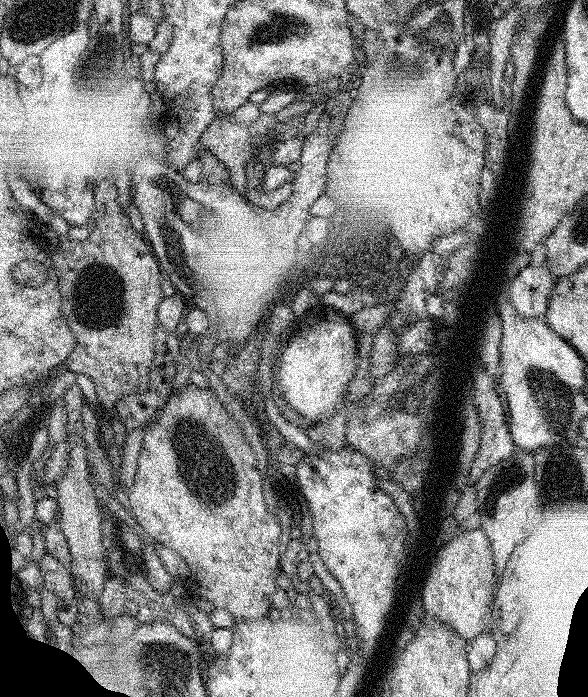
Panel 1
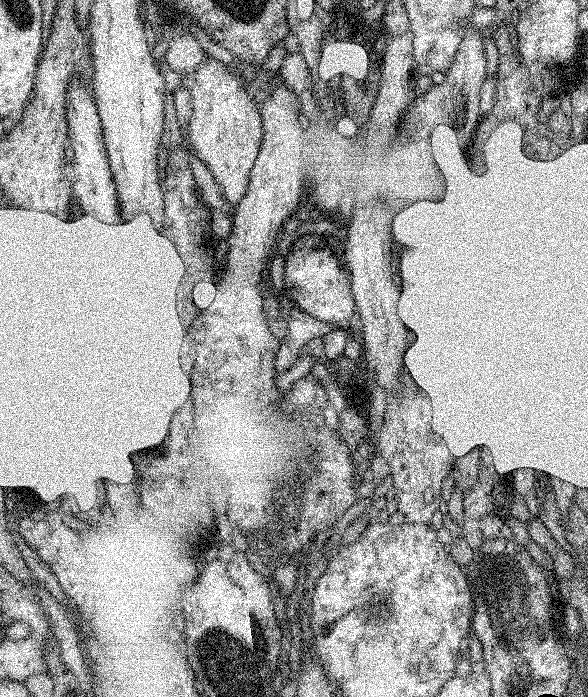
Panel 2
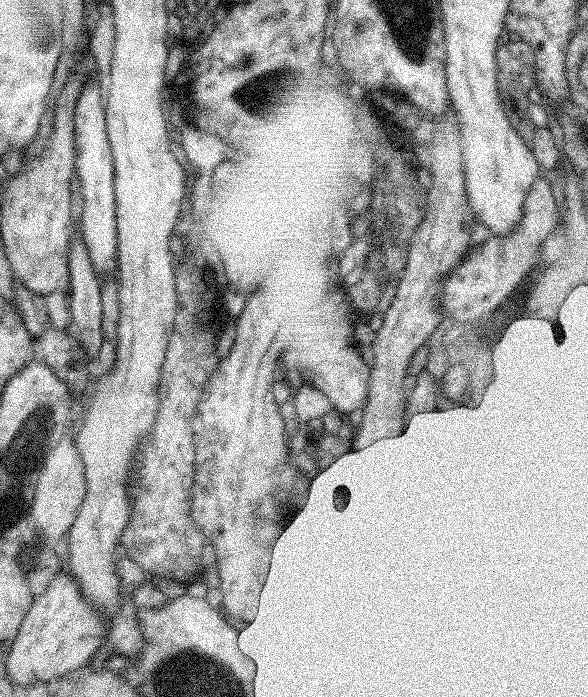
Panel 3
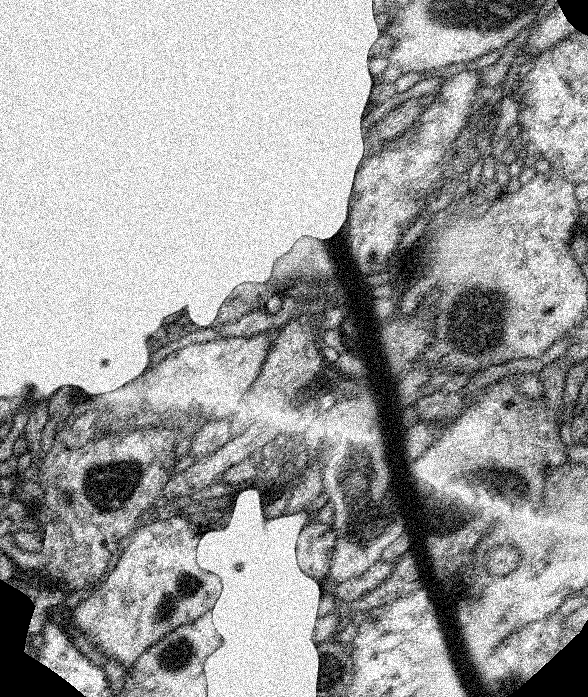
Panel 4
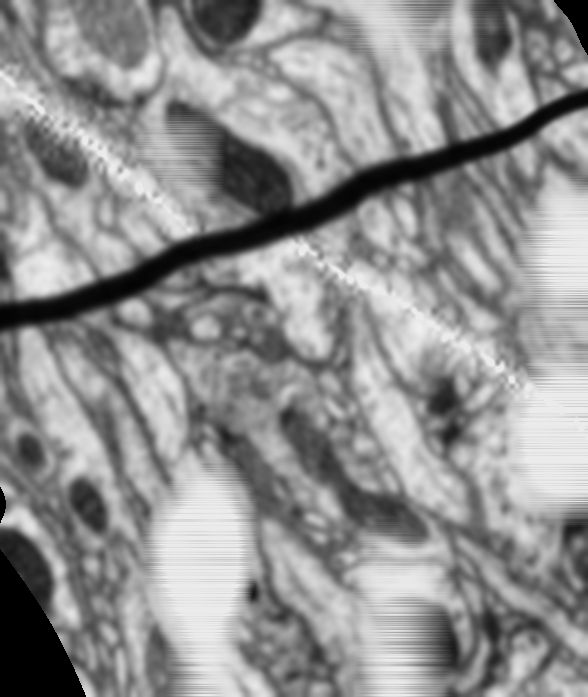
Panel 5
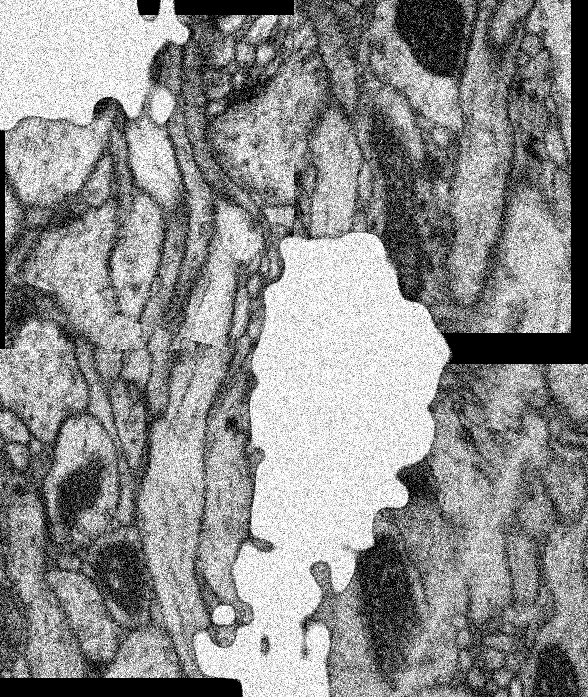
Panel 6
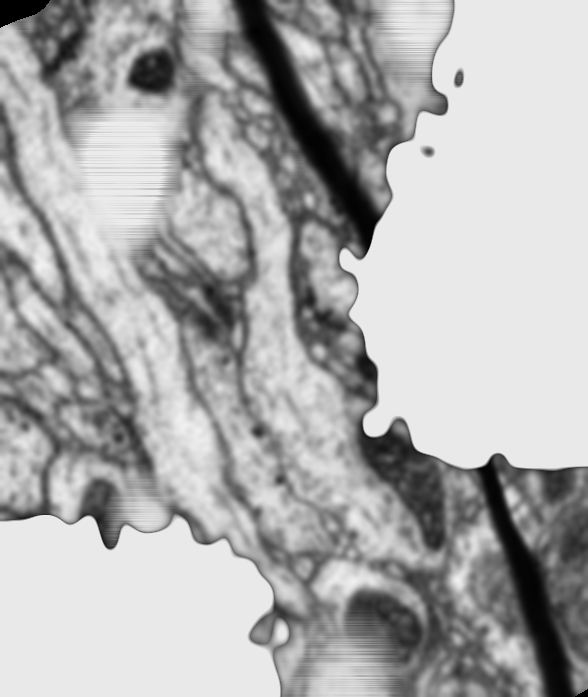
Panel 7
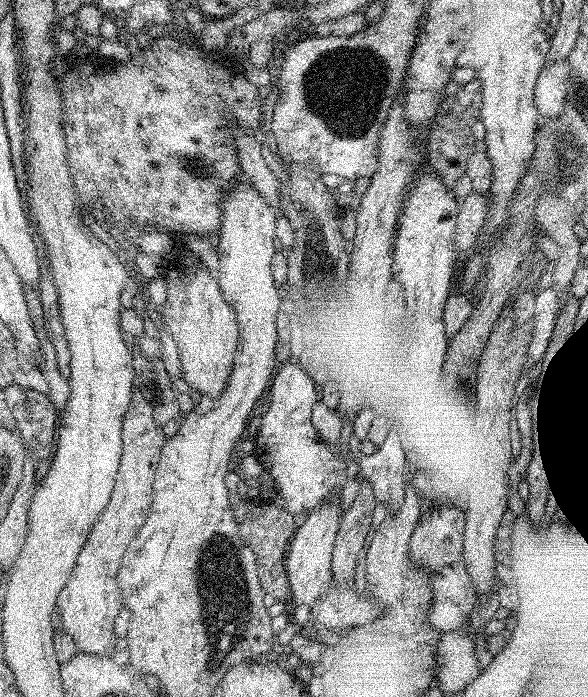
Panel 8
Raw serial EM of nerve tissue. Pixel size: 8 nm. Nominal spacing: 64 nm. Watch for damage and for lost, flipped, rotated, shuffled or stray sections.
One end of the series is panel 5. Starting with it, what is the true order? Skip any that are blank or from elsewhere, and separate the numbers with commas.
5, 6, 8, 7, 3, 2, 4, 1

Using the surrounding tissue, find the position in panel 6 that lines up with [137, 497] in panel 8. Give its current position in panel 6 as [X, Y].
[233, 481]

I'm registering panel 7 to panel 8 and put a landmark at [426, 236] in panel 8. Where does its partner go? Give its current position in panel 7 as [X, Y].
[310, 86]

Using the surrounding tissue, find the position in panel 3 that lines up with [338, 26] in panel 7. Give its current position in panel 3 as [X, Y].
[550, 158]

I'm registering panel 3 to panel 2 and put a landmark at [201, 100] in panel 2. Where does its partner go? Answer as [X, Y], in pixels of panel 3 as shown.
[217, 189]

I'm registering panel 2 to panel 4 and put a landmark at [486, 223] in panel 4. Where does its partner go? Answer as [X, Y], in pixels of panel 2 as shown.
[389, 452]

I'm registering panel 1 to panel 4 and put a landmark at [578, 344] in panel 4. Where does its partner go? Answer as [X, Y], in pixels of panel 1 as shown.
[120, 470]

